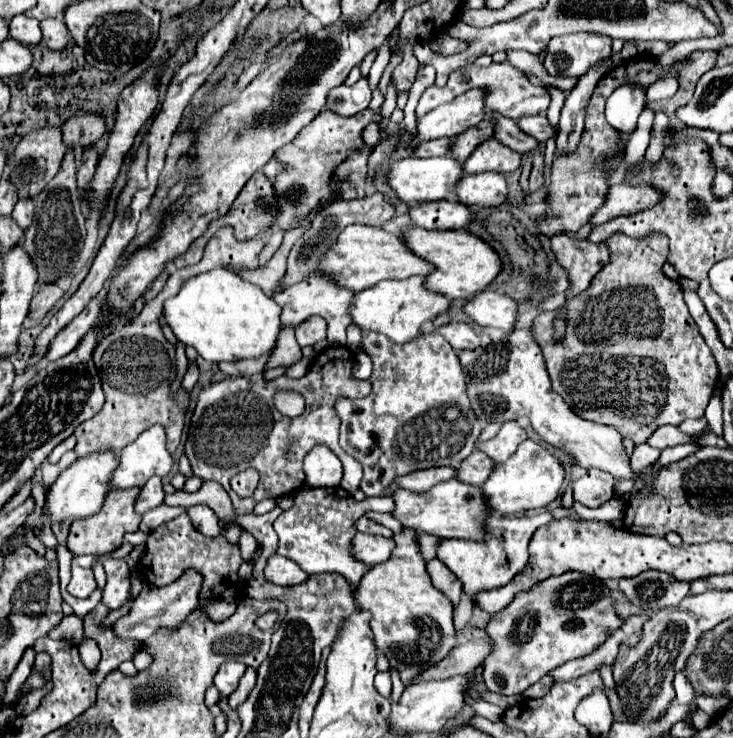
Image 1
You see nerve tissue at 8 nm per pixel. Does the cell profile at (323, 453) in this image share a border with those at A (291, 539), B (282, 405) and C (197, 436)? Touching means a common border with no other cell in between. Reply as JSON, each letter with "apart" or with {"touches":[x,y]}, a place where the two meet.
{"A":{"touches":[321,486]},"B":"apart","C":{"touches":[333,452]}}

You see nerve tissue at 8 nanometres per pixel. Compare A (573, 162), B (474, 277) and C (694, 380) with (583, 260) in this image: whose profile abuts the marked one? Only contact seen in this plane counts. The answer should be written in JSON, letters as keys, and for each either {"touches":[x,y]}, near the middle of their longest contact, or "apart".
{"A":{"touches":[561,233]},"B":"apart","C":{"touches":[594,274]}}

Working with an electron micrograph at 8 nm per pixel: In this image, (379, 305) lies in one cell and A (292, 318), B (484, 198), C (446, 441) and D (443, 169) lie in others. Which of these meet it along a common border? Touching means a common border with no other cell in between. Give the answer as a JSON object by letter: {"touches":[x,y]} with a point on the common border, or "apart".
{"A":{"touches":[349,307]},"B":"apart","C":{"touches":[390,339]},"D":"apart"}

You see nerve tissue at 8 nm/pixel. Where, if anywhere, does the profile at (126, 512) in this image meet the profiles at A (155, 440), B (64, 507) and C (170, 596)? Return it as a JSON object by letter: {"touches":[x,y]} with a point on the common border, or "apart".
{"A":{"touches":[125,488]},"B":{"touches":[96,512]},"C":"apart"}

